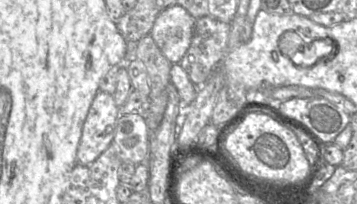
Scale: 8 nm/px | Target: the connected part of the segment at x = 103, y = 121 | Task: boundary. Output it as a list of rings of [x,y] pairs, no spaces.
[[[99,91],[84,121],[77,148],[76,164],[93,163],[112,143],[120,116],[113,95]]]

